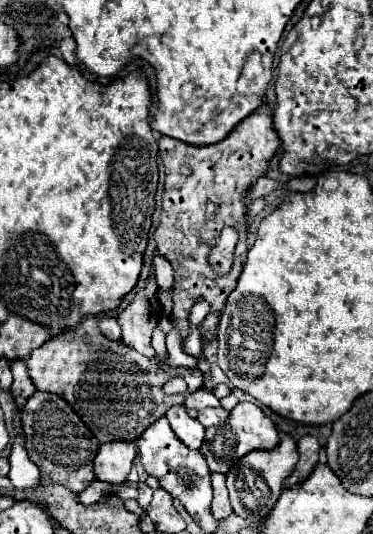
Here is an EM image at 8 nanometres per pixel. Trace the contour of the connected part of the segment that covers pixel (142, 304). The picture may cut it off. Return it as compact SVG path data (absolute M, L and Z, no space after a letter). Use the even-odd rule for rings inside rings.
M154 272L134 296L134 300L118 314L118 324L122 326L122 340L124 344L132 346L136 352L144 354L146 358L154 358L156 352L150 344L152 330L160 320L160 302L156 298L158 286L154 280Z

